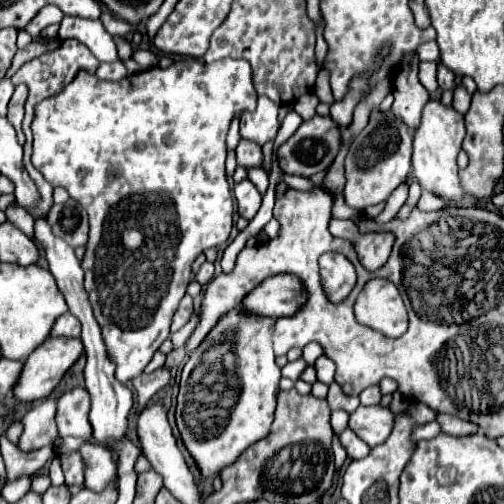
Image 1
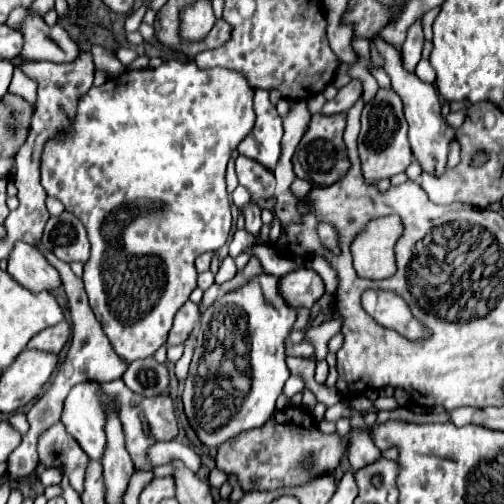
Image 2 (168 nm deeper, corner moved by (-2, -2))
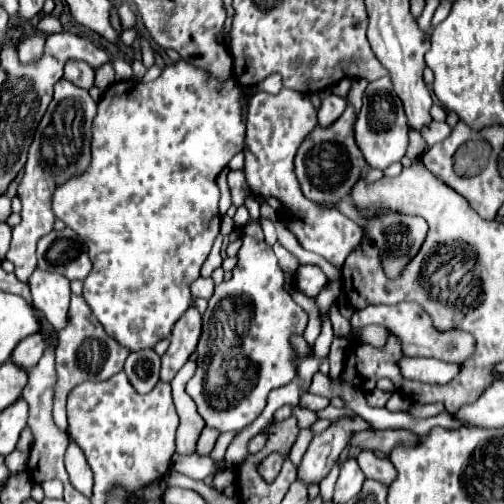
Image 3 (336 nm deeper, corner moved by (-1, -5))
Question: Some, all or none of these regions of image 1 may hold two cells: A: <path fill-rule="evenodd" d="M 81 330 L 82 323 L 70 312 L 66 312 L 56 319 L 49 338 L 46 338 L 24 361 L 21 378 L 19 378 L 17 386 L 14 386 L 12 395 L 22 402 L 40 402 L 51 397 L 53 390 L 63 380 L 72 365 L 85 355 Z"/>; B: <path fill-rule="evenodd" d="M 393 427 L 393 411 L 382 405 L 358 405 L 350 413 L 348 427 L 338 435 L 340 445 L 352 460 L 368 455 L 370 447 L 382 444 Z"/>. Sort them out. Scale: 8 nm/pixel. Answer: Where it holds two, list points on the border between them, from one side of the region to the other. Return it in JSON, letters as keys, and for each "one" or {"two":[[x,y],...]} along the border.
{"A":{"two":[[49,337],[57,335],[80,337]]},"B":{"two":[[348,427],[360,438],[371,446]]}}

